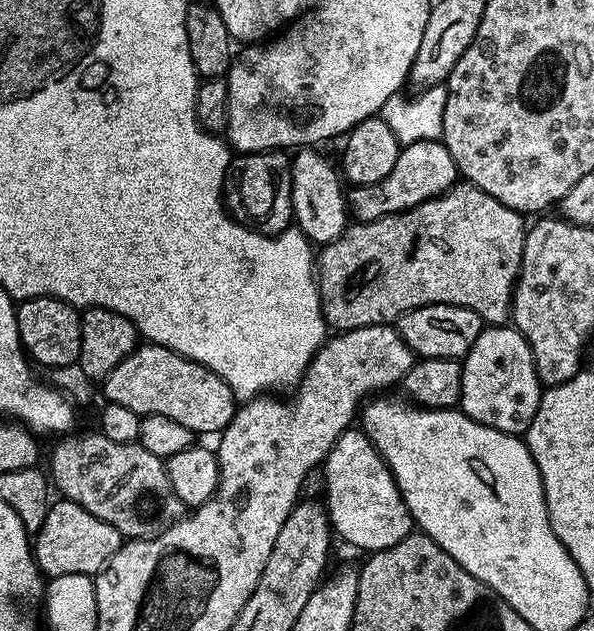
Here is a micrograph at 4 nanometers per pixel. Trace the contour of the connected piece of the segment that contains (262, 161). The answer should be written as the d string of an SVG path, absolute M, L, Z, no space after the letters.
M283 150L239 154L231 161L223 184L223 202L232 220L275 236L292 223L291 215L291 162Z

